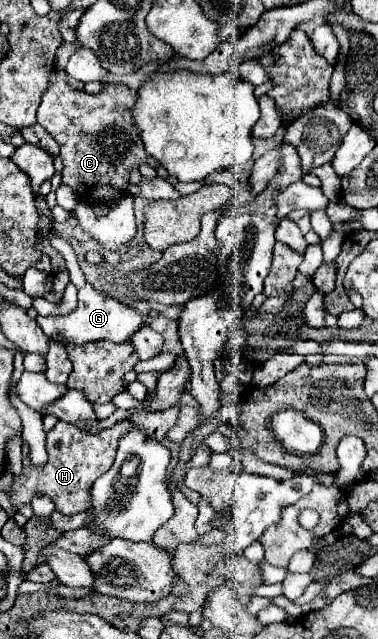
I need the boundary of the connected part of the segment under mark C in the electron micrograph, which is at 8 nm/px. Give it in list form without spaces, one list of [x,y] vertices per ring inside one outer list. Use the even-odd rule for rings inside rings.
[[[54,69],[48,91],[42,95],[38,107],[38,123],[58,141],[64,163],[62,185],[68,185],[82,203],[112,205],[128,195],[130,171],[140,165],[160,167],[144,151],[136,127],[132,127],[132,107],[136,105],[136,91],[126,85],[106,85],[98,95],[72,89],[64,69]]]

